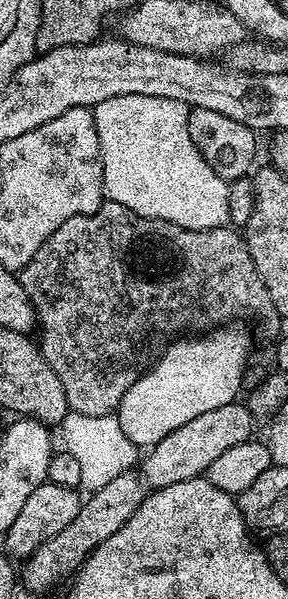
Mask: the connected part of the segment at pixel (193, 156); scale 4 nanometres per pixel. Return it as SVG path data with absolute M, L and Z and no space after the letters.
M122 94L95 105L92 117L98 130L100 157L104 163L104 194L107 199L134 210L139 216L169 220L190 230L222 228L229 223L227 194L230 184L210 170L206 158L202 158L194 142L190 142L189 111L189 105L174 98L150 94Z

